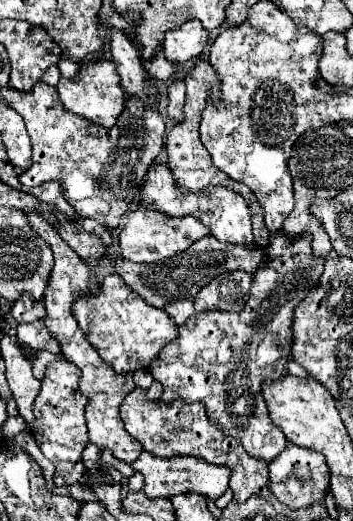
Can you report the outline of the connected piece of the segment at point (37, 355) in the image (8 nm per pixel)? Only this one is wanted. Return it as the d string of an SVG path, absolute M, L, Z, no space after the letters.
M33 351L33 357L31 357L30 362L33 368L33 374L38 380L42 380L47 366L53 360L65 359L61 353L52 354L47 351Z

